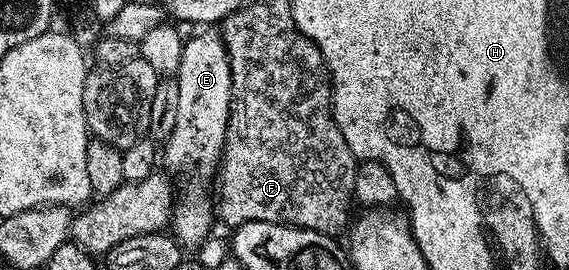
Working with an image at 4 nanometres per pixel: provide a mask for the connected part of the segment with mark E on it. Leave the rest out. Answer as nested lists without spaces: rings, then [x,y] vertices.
[[[199,32],[196,38],[188,37],[183,43],[183,51],[181,52],[181,64],[177,71],[177,81],[179,83],[179,91],[181,97],[179,103],[177,103],[177,124],[173,124],[173,132],[167,138],[166,142],[161,146],[161,162],[165,167],[166,173],[173,176],[174,185],[177,187],[177,193],[173,198],[173,209],[171,212],[171,224],[170,229],[173,231],[174,237],[178,239],[180,243],[186,244],[186,242],[193,242],[193,244],[199,244],[203,242],[205,238],[212,233],[211,230],[211,214],[213,218],[213,198],[207,195],[207,189],[212,189],[213,179],[216,177],[219,163],[223,161],[223,149],[227,143],[227,125],[231,119],[231,65],[229,64],[229,56],[227,55],[227,49],[223,43],[222,37],[215,32]]]

